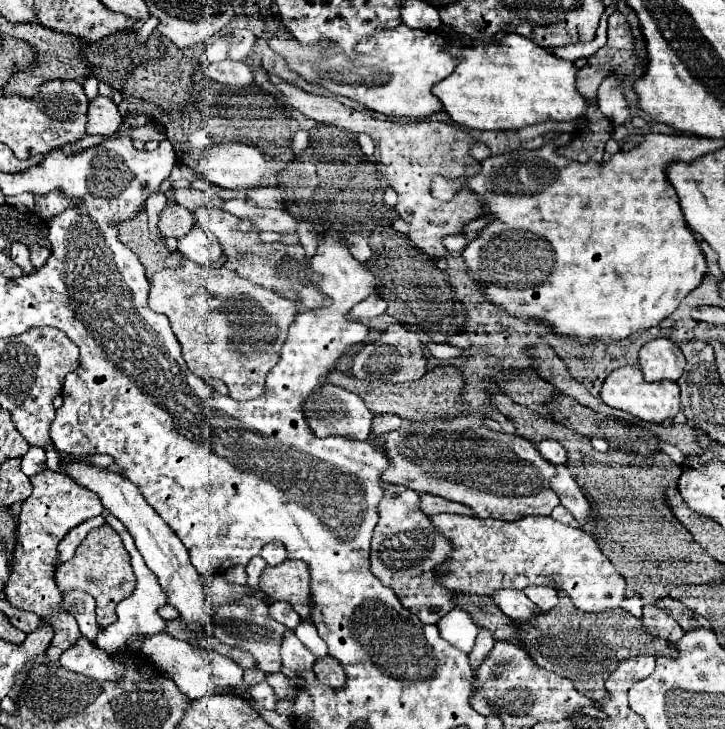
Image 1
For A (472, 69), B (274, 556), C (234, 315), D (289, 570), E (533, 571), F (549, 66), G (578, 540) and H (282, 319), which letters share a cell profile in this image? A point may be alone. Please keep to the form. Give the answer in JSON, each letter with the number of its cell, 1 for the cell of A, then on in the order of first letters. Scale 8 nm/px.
{"A":1,"B":2,"C":3,"D":4,"E":5,"F":1,"G":5,"H":3}

